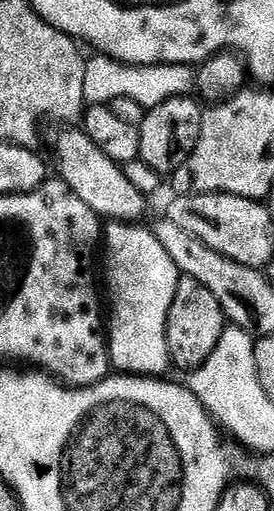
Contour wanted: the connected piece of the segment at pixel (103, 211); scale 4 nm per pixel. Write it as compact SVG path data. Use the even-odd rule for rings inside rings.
M63 130L59 137L55 140L55 164L53 160L53 168L57 171L58 179L63 180L69 186L69 190L73 190L73 194L77 194L81 198L81 202L85 202L90 206L96 214L107 222L139 222L142 216L147 212L148 197L141 194L141 190L136 190L129 183L129 178L125 178L122 167L112 162L109 158L105 158L105 154L101 154L101 150L97 150L97 146L93 146L93 142L89 142L89 138L81 130Z

